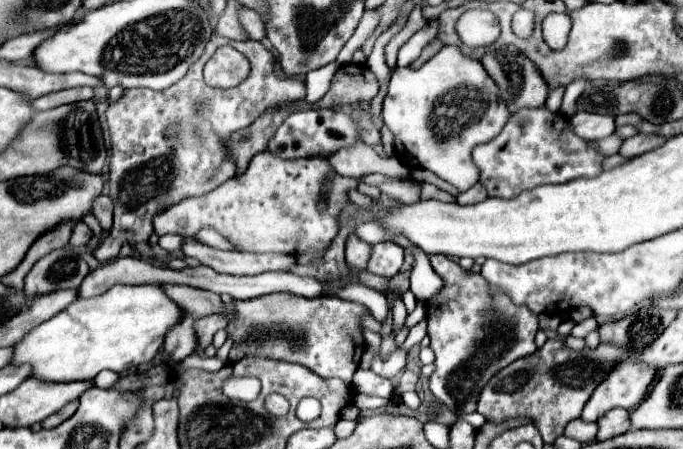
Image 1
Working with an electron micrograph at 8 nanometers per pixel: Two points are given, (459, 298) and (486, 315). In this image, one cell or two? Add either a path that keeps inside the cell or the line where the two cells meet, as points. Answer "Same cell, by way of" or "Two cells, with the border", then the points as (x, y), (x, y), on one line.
Same cell, by way of (471, 314)

